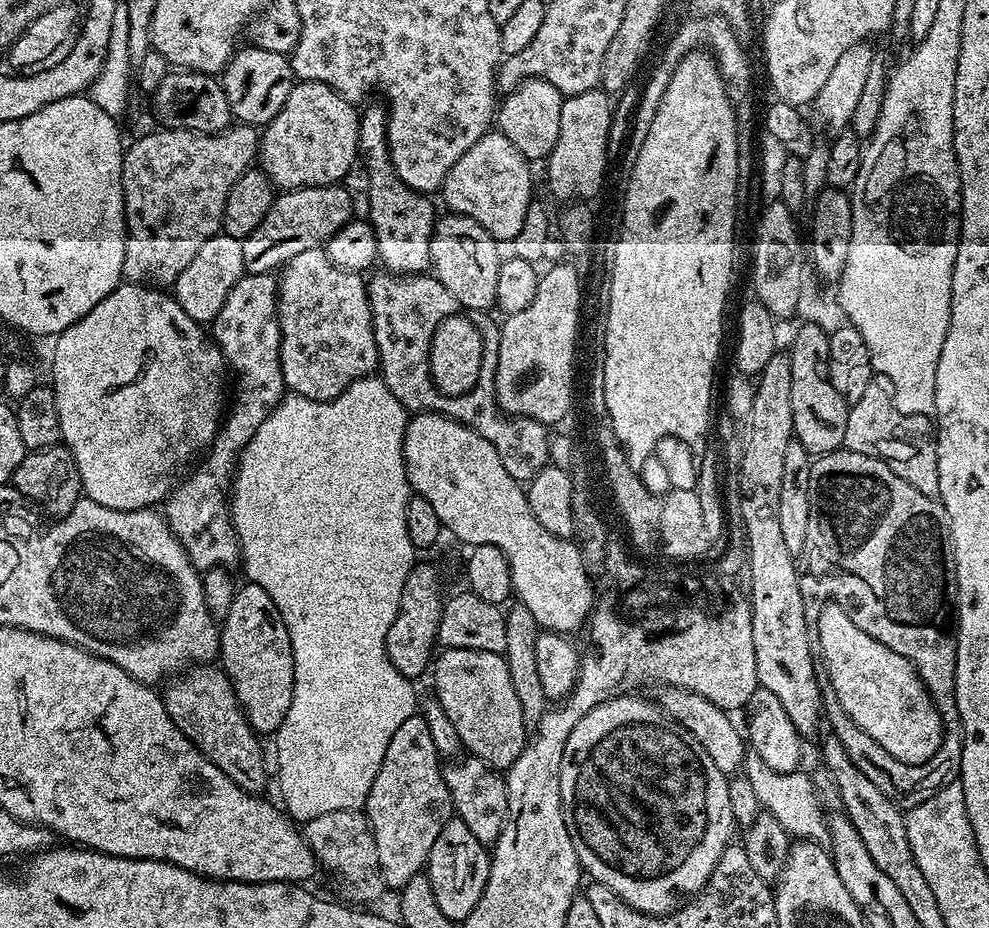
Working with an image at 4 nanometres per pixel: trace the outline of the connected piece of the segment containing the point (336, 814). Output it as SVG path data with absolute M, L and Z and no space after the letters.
M334 810L330 814L322 814L322 818L314 818L303 825L304 841L310 846L319 867L333 872L340 879L340 888L348 896L353 896L355 903L364 906L367 900L376 900L386 885L382 878L382 870L378 866L378 850L374 846L372 827L368 825L368 817L360 810Z

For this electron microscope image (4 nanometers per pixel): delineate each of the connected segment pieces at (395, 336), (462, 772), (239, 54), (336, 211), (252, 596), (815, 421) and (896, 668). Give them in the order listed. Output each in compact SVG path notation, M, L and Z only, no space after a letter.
M381 271L381 276L367 281L368 301L372 311L372 329L374 342L378 346L380 363L379 379L402 402L409 413L441 412L442 415L457 420L472 428L486 442L498 450L506 474L521 482L531 481L536 473L549 463L549 433L545 425L526 416L501 418L496 403L496 367L498 366L498 346L500 345L500 324L488 317L487 311L472 312L470 319L482 334L482 370L478 382L466 394L461 396L441 396L432 380L432 371L428 365L428 351L432 345L432 331L448 316L453 315L454 301L450 290L442 286L432 274L393 274Z
M471 754L445 763L442 771L446 786L452 791L455 815L462 822L466 822L466 826L470 826L470 834L474 834L478 842L485 846L495 844L502 834L502 826L508 813L508 785L505 777L485 760L479 760Z
M244 47L233 52L222 73L226 102L239 123L266 126L278 114L278 110L286 106L286 98L290 98L294 83L292 61L288 56L274 54L270 50Z
M340 184L281 191L273 199L266 218L262 218L262 222L258 222L254 231L245 240L240 241L245 273L271 273L273 270L283 269L284 265L290 262L290 258L294 258L294 254L302 254L302 250L314 250L327 245L328 239L343 224L353 219L353 216L352 196Z
M241 583L219 629L218 660L232 683L248 725L257 734L275 733L286 718L286 710L290 710L294 690L294 658L290 634L286 630L286 622L282 622L282 614L278 614L278 606L274 606L274 598L270 598L262 586Z
M801 323L799 327L788 352L792 430L794 439L807 450L809 456L819 458L843 445L850 404L842 398L842 394L838 394L838 390L834 390L828 377L828 333L814 323Z
M825 601L818 614L818 620L814 622L814 628L818 630L816 644L818 652L822 654L828 684L836 696L842 708L852 721L858 723L860 729L866 731L870 738L876 742L888 754L907 764L926 764L932 760L942 745L944 737L944 719L936 708L928 688L921 681L916 668L906 658L902 658L894 650L890 650L884 643L871 638L864 630L858 629L853 620L842 606L832 601Z

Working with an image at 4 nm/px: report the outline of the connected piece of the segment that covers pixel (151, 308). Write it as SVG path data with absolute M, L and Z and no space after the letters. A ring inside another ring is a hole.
M122 282L114 291L106 294L106 298L102 298L102 302L98 302L98 306L94 306L94 310L90 310L90 314L86 314L78 322L71 324L65 332L55 337L53 344L56 345L52 348L50 387L56 399L60 438L63 447L70 450L70 454L78 466L83 495L87 499L98 502L102 506L110 506L114 510L152 508L167 500L168 493L176 487L178 481L185 475L186 469L193 463L192 456L199 457L211 445L212 439L215 438L222 423L222 413L226 408L226 400L224 404L226 365L222 350L217 346L216 341L212 339L211 335L206 334L205 329L197 320L190 318L190 314L186 314L186 310L182 310L175 295L159 288L145 288L142 284Z

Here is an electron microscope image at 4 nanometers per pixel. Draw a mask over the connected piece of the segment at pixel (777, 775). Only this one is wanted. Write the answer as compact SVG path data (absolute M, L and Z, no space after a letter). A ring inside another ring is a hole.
M751 750L745 751L742 772L750 780L761 807L777 818L791 837L811 840L813 843L827 843L826 816L825 813L822 814L823 807L811 775L804 774L802 770L795 772L771 770L770 766Z

